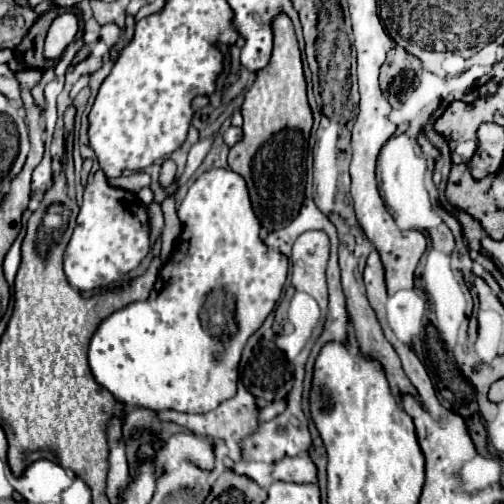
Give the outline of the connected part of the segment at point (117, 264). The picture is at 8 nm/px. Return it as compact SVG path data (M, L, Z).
M99 169L85 187L83 205L77 215L71 241L65 249L65 275L79 291L105 287L133 271L149 253L149 215L143 215L141 201L125 189L109 185Z

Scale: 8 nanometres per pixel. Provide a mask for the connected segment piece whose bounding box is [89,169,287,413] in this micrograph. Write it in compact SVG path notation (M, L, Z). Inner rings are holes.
M211 169L205 171L187 191L181 207L177 209L177 215L183 223L183 231L177 243L177 249L173 249L171 259L161 267L157 285L153 287L153 293L149 295L147 301L137 301L133 305L127 305L125 309L109 315L99 329L95 331L93 339L91 339L91 347L89 347L89 367L91 373L95 377L95 381L105 387L107 391L111 391L121 403L125 403L125 407L149 407L155 411L165 411L165 409L175 409L175 411L185 411L185 413L207 413L211 409L215 409L219 403L231 399L235 395L237 389L237 367L239 367L239 359L241 359L241 349L245 345L245 341L261 327L261 323L265 321L265 317L275 309L277 299L281 297L283 291L283 283L287 279L287 257L283 253L271 251L259 237L261 225L257 215L253 213L251 207L251 199L249 199L249 191L247 191L247 183L241 175L229 171L229 169Z

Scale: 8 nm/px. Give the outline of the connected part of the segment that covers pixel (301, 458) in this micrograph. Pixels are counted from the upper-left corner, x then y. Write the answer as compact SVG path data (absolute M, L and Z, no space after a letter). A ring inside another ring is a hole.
M307 453L283 457L273 465L273 477L291 483L317 483L317 467Z

